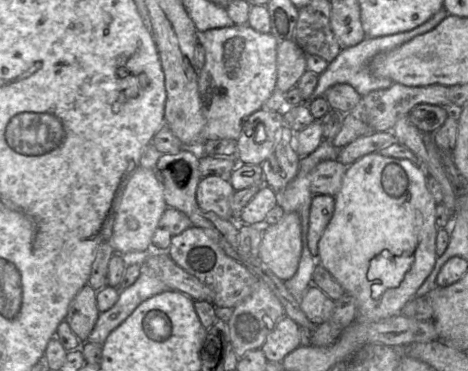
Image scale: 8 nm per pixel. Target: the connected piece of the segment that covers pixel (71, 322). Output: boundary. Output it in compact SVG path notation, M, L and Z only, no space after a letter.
M89 284L85 285L68 308L65 322L81 343L87 342L100 314L97 308L96 293L97 291Z

